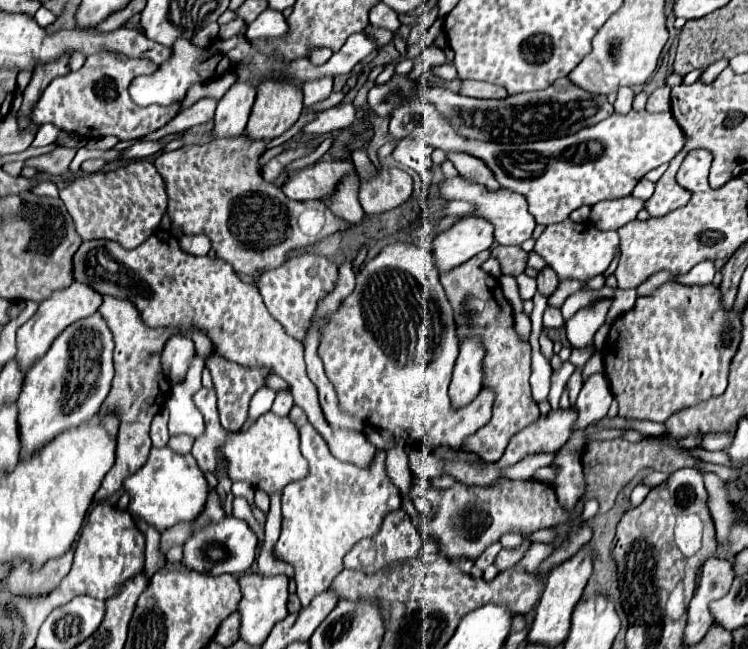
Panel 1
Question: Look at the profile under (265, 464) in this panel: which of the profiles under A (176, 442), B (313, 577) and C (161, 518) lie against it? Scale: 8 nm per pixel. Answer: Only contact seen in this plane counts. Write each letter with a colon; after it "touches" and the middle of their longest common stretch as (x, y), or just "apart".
A: touches (193, 445)
B: touches (303, 458)
C: touches (197, 463)

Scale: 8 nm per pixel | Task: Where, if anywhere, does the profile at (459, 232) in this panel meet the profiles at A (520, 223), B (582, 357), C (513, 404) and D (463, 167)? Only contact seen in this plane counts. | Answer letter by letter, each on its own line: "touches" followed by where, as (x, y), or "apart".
A: touches (489, 222)
B: apart
C: touches (465, 261)
D: apart

